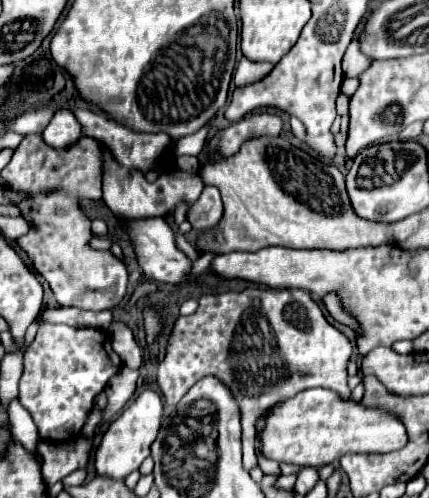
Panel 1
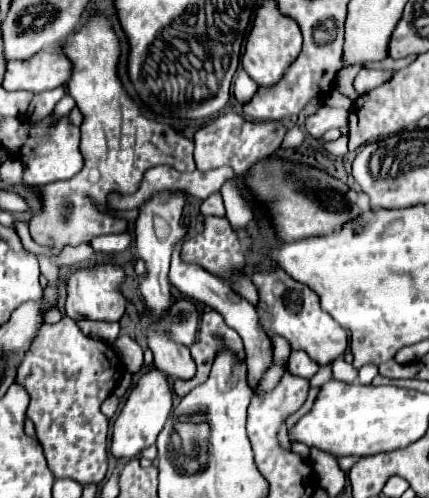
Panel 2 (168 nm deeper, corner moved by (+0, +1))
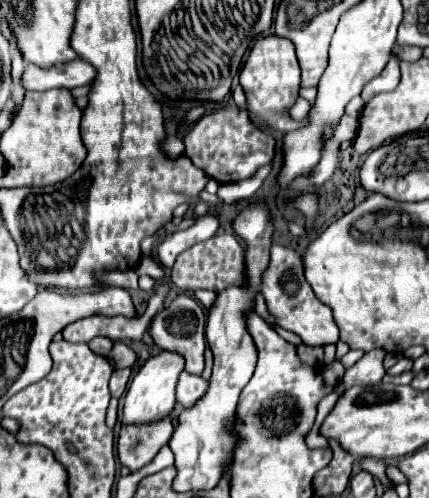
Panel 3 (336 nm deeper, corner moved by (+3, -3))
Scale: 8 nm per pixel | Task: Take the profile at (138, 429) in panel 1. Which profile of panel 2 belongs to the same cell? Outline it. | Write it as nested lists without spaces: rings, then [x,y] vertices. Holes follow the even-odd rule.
[[[151,367],[145,375],[141,375],[137,385],[131,389],[119,417],[113,423],[113,441],[111,441],[113,457],[117,459],[135,457],[141,449],[153,445],[171,413],[171,407],[173,407],[173,387],[169,383],[169,377],[161,369]]]

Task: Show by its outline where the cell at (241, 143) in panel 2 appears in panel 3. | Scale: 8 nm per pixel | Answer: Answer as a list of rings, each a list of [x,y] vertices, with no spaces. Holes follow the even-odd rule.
[[[220,107],[206,113],[194,125],[194,129],[190,127],[190,131],[184,135],[184,145],[186,155],[192,159],[192,163],[218,183],[232,183],[254,177],[262,165],[272,161],[276,151],[274,137],[258,129],[250,121],[248,111],[240,107]]]

